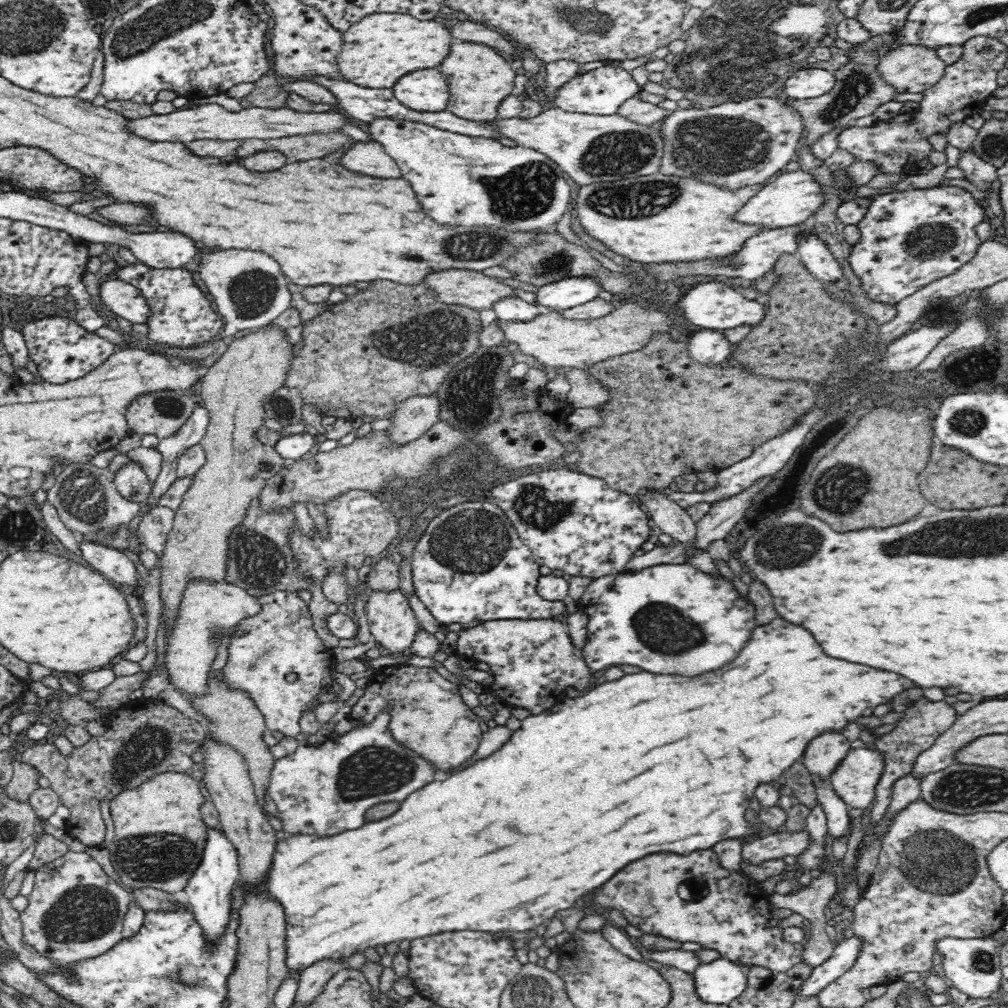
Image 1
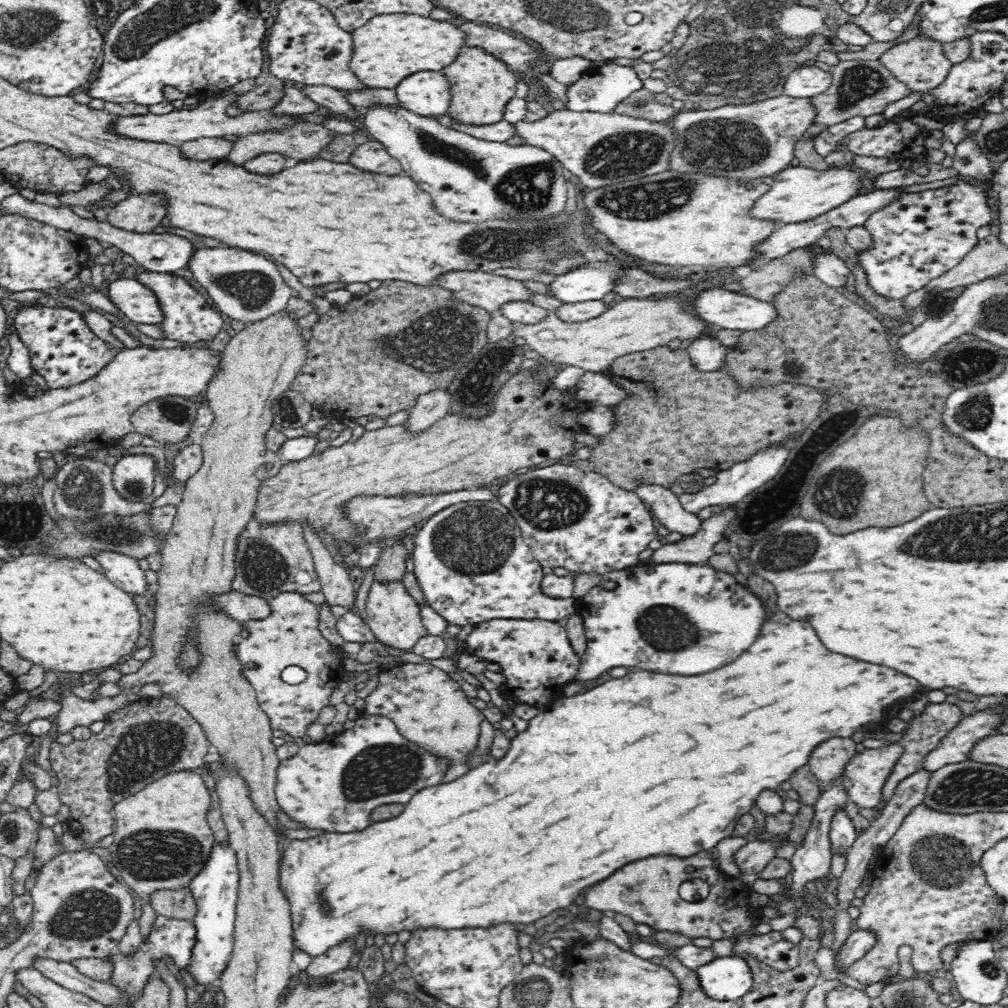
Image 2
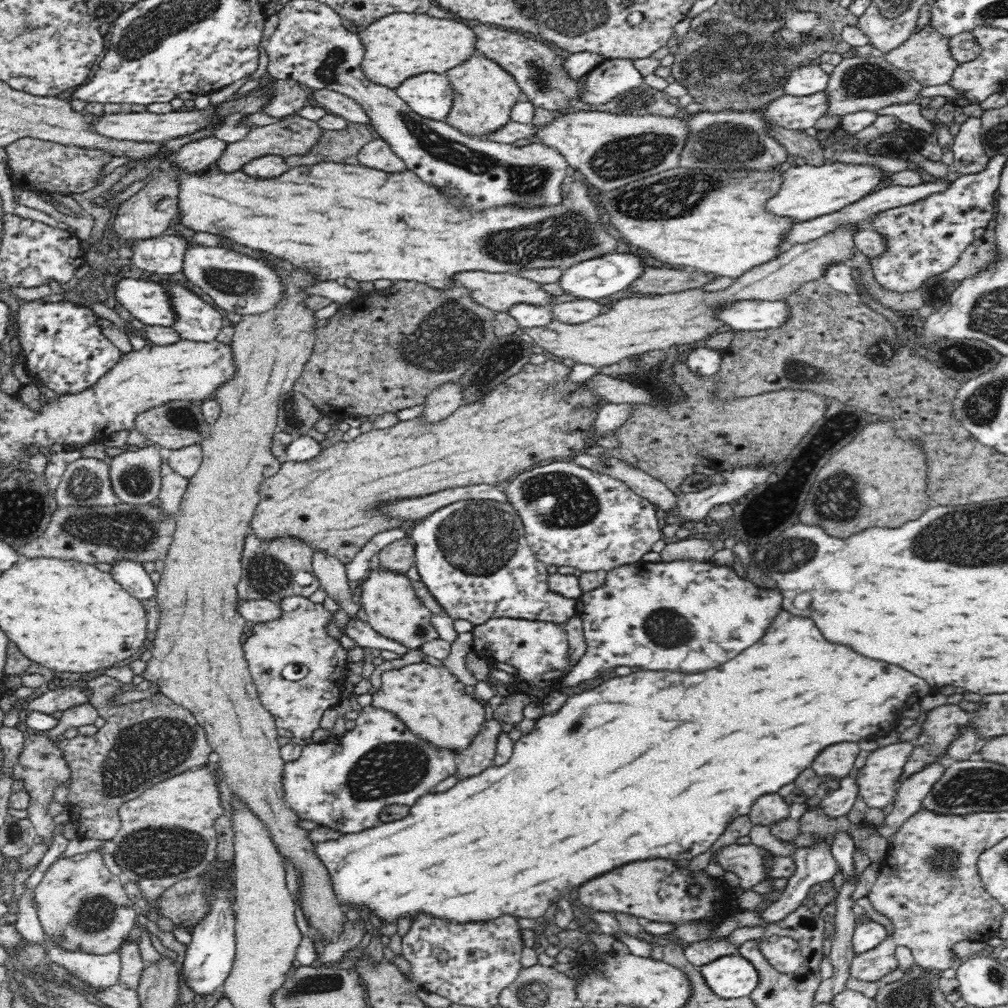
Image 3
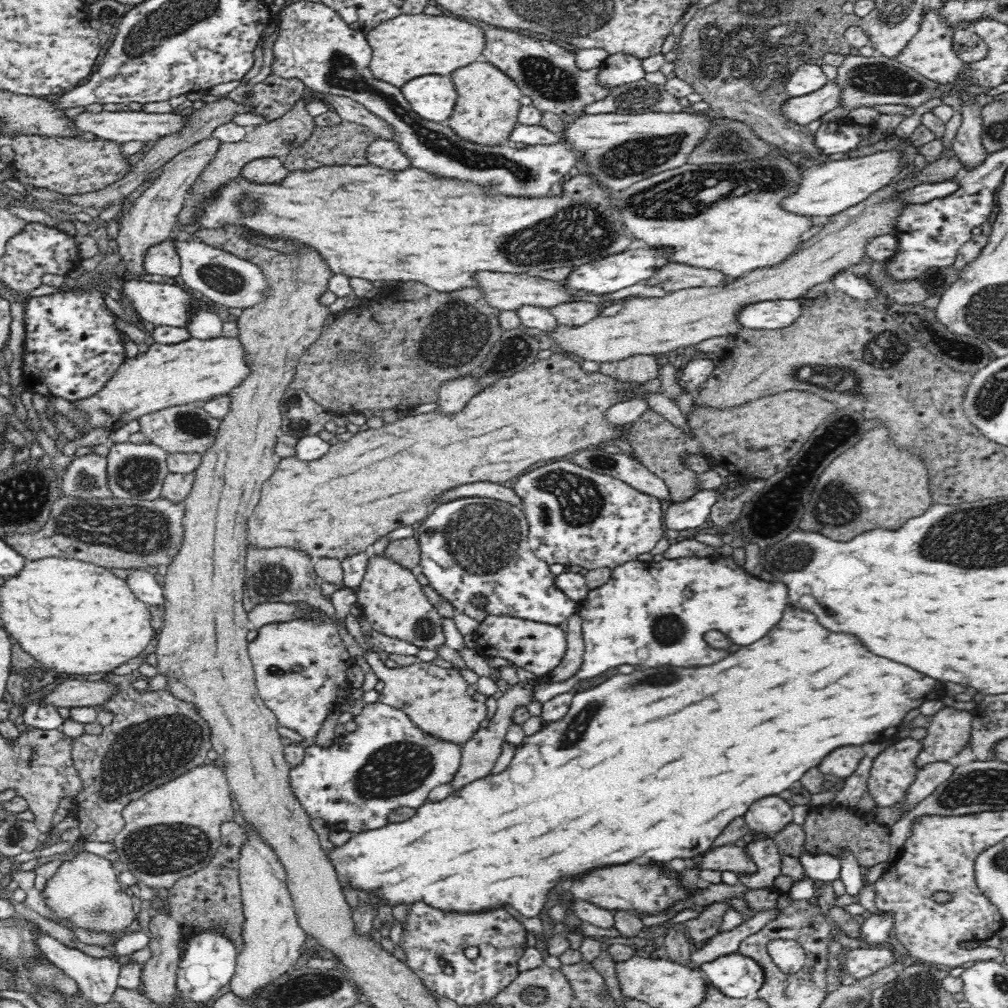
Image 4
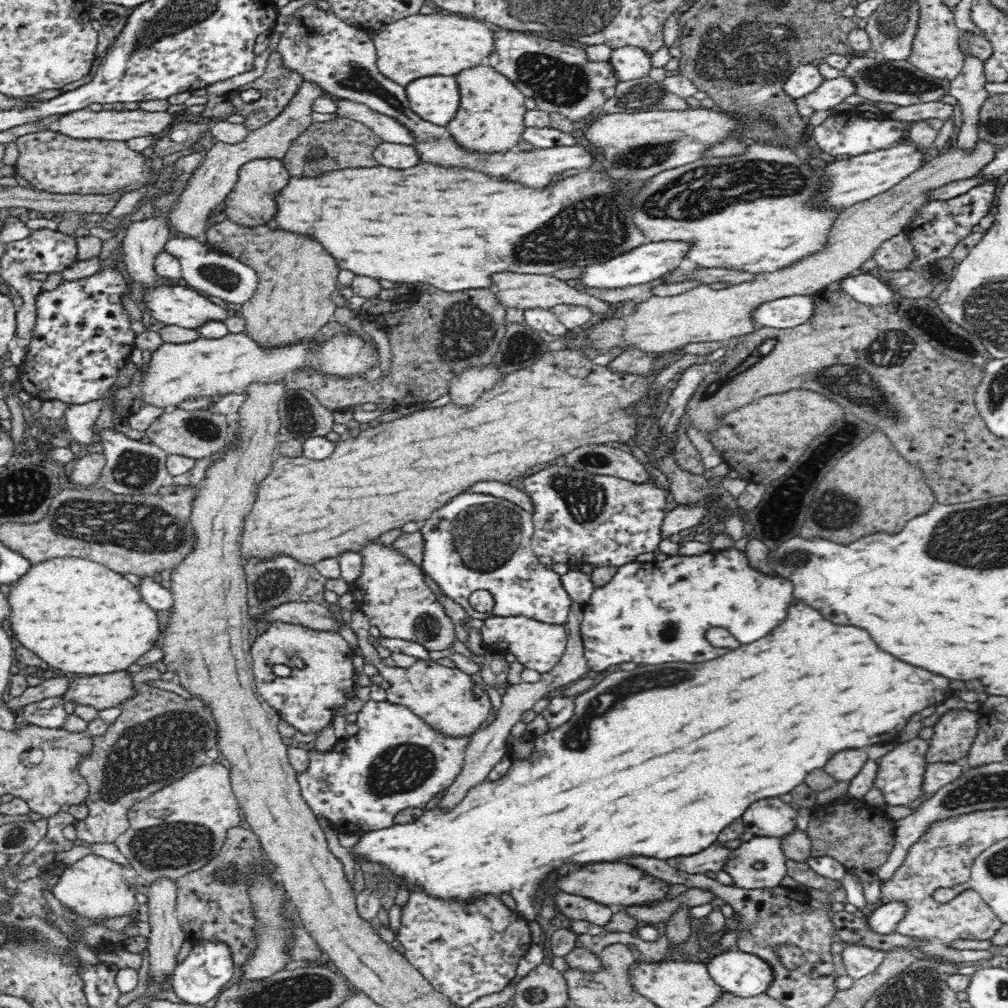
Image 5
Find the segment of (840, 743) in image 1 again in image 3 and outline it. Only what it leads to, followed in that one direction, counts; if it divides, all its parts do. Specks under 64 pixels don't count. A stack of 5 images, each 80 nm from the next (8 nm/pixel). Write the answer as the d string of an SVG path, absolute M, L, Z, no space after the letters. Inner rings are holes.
M854 742L830 746L830 750L824 750L818 756L818 762L814 762L812 768L820 776L832 775L841 779L853 771L854 763L859 754L860 746Z

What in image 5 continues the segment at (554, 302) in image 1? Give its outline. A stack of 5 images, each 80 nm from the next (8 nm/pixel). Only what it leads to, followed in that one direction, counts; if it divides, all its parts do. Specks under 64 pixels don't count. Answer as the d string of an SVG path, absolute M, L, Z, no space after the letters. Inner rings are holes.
M686 240L649 241L642 246L638 246L638 248L630 250L630 252L626 252L626 254L610 259L608 262L584 267L584 274L578 278L577 282L580 282L582 286L603 289L644 284L656 280L656 278L662 278L662 276L673 273L674 270L680 268L682 260L689 256L693 246L694 241Z

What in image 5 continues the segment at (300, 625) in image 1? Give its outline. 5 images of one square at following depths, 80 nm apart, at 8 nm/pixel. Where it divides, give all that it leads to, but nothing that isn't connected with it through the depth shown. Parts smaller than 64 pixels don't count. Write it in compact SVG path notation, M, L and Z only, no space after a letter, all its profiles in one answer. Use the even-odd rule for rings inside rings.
M276 621L252 642L251 657L253 660L253 673L255 674L255 686L260 696L264 702L269 702L270 706L278 710L280 718L300 729L300 731L306 733L322 731L326 726L332 724L337 710L340 710L340 706L344 706L344 702L351 696L354 696L355 670L354 662L352 662L354 660L354 652L348 647L348 642L340 634L316 632L300 625ZM288 644L298 646L302 658L306 660L306 668L304 670L298 669L290 661L292 654L286 652ZM276 664L290 666L291 674L284 678L276 676L274 670L272 670L272 667L276 666Z

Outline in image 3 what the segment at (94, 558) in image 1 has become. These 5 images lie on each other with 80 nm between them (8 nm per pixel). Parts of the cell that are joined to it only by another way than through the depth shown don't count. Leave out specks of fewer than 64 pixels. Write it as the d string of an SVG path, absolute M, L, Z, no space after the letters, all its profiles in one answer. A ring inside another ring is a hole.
M130 561L118 562L111 566L110 572L118 582L122 582L126 590L130 590L134 598L146 601L156 598L158 592L156 584L152 582L150 573L146 572L141 564Z

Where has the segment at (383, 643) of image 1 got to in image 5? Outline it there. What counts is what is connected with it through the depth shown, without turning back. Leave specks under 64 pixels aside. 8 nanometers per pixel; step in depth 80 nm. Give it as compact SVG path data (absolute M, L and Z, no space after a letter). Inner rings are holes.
M370 539L366 544L360 548L359 555L362 559L362 570L358 575L358 578L355 578L354 582L349 583L349 592L354 596L355 604L358 607L360 612L363 612L372 622L373 630L377 634L381 634L386 638L398 638L402 640L409 640L412 642L416 642L418 644L424 645L428 650L446 650L452 649L454 646L454 642L456 642L456 627L458 627L453 619L446 613L446 608L438 599L438 595L434 593L426 584L426 576L423 568L418 563L415 563L410 559L410 557L406 557L404 553L394 545L390 544L380 544L380 540Z

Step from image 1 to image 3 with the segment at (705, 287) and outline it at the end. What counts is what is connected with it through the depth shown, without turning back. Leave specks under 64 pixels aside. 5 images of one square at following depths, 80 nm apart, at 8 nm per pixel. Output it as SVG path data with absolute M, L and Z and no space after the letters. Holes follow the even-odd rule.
M761 300L734 302L720 314L726 321L726 326L732 331L778 329L792 316L793 310L788 301Z

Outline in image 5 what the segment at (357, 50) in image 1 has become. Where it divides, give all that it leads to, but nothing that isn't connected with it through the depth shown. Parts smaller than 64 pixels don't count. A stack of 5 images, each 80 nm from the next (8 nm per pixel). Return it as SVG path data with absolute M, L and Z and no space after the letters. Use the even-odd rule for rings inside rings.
M446 12L433 14L415 14L402 20L383 25L378 31L372 34L376 52L378 55L377 65L385 77L396 81L402 86L409 85L410 82L424 78L425 76L457 76L465 70L476 68L484 64L486 58L496 50L497 29L489 24L474 19L473 17L450 15Z

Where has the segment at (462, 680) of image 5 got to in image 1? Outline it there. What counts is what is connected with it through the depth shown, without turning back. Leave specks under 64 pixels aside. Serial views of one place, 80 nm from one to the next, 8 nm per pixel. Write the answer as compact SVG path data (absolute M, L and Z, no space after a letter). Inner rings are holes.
M398 664L374 670L363 696L351 707L347 718L353 726L361 727L374 720L380 713L390 715L390 730L393 731L397 741L433 762L442 776L448 774L448 768L458 768L469 760L478 750L478 744L482 740L483 730L479 725L481 719L462 700L459 685L438 674L438 670L434 670L434 667Z

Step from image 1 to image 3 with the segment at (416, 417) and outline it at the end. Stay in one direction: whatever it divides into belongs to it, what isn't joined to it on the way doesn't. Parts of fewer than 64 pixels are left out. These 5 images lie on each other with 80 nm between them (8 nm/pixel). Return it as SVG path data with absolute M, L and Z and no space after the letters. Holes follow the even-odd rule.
M460 382L441 384L426 400L422 417L426 418L426 421L438 422L454 414L465 404L464 394L464 385Z

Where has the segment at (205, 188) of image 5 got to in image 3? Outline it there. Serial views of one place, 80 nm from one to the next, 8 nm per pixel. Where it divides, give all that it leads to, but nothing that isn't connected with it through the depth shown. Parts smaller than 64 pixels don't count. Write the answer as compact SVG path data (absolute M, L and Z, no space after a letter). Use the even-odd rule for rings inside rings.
M294 113L290 116L288 115L288 118L284 117L284 120L280 119L278 122L274 122L274 124L254 126L244 140L227 144L220 158L216 160L215 167L222 174L228 174L228 172L232 174L232 172L240 172L242 166L248 160L254 160L254 158L278 155L285 159L293 154L305 153L317 141L320 134L322 134L322 129L317 122Z

